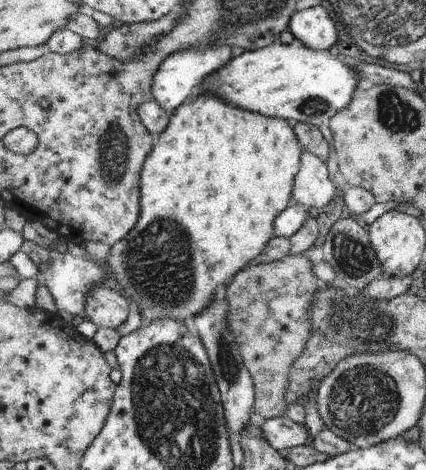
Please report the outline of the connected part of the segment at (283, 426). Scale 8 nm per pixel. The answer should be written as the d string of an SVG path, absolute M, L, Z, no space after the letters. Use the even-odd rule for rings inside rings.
M287 415L268 418L260 428L264 433L264 441L282 452L312 443L305 424L297 424Z

